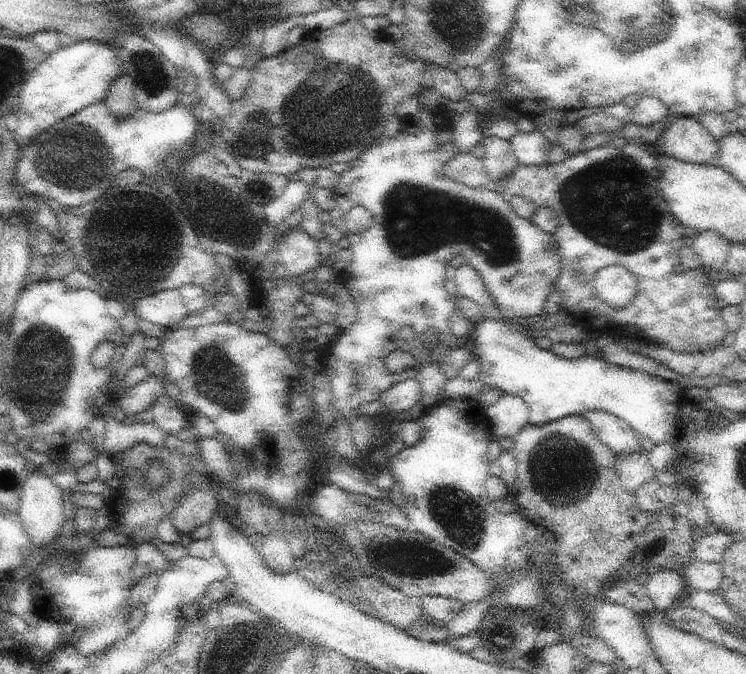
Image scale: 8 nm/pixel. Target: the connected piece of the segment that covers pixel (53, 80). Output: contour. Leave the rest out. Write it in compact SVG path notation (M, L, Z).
M78 40L73 45L59 48L55 53L41 62L25 80L21 93L15 100L18 108L15 114L19 120L17 130L14 132L15 139L23 151L41 132L48 127L60 122L62 119L78 114L94 103L104 101L110 92L112 85L126 73L123 60L120 58L116 46L112 43L103 43L97 40Z

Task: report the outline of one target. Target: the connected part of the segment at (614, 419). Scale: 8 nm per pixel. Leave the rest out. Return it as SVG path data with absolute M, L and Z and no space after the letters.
M600 409L586 411L583 415L590 421L596 436L615 453L647 449L647 444L638 440L632 427L619 416Z

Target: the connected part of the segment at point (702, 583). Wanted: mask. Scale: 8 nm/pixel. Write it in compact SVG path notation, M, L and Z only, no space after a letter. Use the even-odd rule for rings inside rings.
M692 559L683 568L683 575L689 590L714 592L724 587L725 576L722 572L721 563Z

